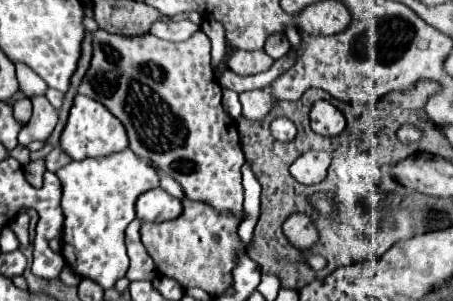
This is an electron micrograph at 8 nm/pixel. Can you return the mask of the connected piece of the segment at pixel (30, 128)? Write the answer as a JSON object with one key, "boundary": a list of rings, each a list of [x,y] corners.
{"boundary":[[[33,95],[31,103],[33,117],[29,119],[29,125],[21,129],[19,135],[21,145],[27,145],[31,141],[45,141],[57,123],[57,109],[47,101],[45,95]]]}

